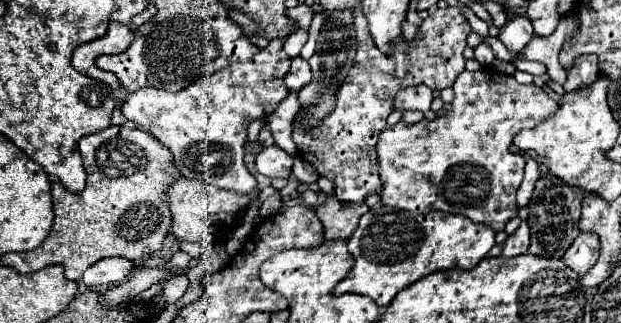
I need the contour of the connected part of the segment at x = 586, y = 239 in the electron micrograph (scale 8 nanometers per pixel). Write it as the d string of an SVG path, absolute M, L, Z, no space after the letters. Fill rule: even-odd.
M580 233L570 245L570 249L564 253L562 261L582 277L590 267L596 265L598 257L600 257L598 237L594 233Z

